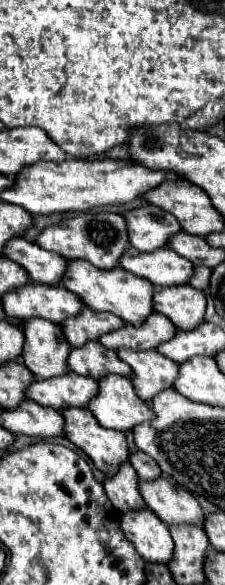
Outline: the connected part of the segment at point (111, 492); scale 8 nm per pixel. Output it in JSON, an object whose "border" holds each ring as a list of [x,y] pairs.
{"border":[[[125,461],[119,465],[115,475],[111,475],[103,481],[103,489],[105,489],[111,505],[117,511],[141,509],[145,505],[143,505],[143,501],[139,501],[139,489],[135,489],[137,483],[139,483],[139,477],[137,477],[135,469]]]}

